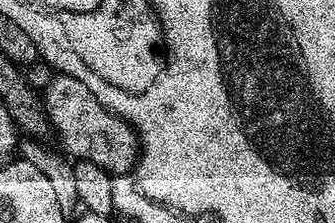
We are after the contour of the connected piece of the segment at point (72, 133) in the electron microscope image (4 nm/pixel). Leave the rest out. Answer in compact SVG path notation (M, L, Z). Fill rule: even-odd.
M61 73L55 76L46 87L46 95L44 91L44 106L53 134L58 134L63 149L67 151L65 154L74 161L92 161L92 165L100 165L113 176L133 171L140 158L137 131L119 115L104 109L104 105L92 97L92 89L88 89L84 81L76 81L76 77Z

